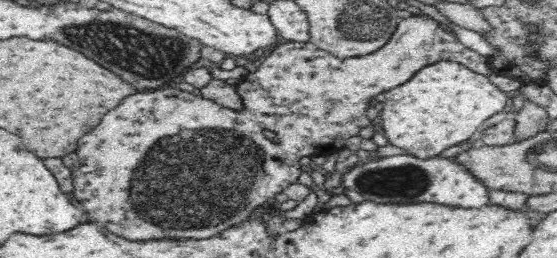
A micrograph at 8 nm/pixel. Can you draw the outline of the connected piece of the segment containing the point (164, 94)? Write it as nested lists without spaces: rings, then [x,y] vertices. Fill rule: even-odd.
[[[410,16],[399,21],[395,31],[391,34],[391,38],[386,45],[379,47],[371,53],[365,55],[349,56],[345,59],[334,56],[321,48],[316,48],[310,41],[307,42],[290,42],[281,43],[271,47],[265,54],[262,64],[256,71],[249,72],[239,79],[235,85],[237,97],[241,98],[241,109],[233,110],[223,107],[210,99],[203,96],[195,96],[191,92],[179,90],[176,87],[157,89],[149,89],[145,92],[135,92],[135,95],[129,95],[121,101],[119,107],[115,107],[113,111],[109,111],[105,115],[105,119],[101,119],[101,123],[85,137],[79,139],[77,143],[77,155],[79,155],[79,165],[73,167],[73,183],[75,183],[75,199],[81,201],[81,205],[85,207],[85,211],[89,213],[91,221],[101,223],[103,227],[107,227],[111,233],[121,235],[123,239],[129,241],[161,241],[161,239],[209,239],[215,237],[219,233],[223,233],[225,229],[245,223],[249,221],[251,213],[265,205],[267,201],[271,201],[284,189],[287,189],[289,184],[295,183],[301,175],[301,163],[299,159],[303,157],[311,157],[311,155],[328,156],[331,153],[337,153],[340,149],[345,148],[347,139],[355,138],[355,135],[345,135],[345,133],[359,133],[359,129],[369,126],[369,121],[361,121],[361,113],[366,113],[365,109],[369,109],[371,99],[381,93],[387,93],[390,89],[399,87],[401,84],[409,81],[421,69],[431,63],[435,63],[441,59],[460,60],[461,63],[467,64],[473,71],[481,72],[485,75],[494,73],[492,66],[492,58],[483,56],[474,50],[462,46],[458,39],[449,32],[441,29],[437,22],[425,16]],[[265,131],[273,131],[276,133],[276,143],[268,140],[263,133]]]

